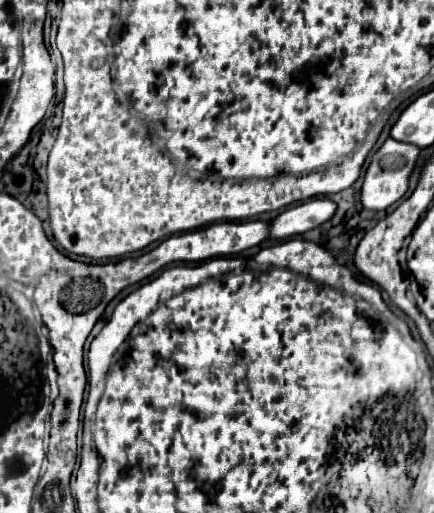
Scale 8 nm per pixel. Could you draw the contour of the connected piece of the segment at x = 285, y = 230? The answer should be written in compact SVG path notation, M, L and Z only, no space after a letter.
M309 200L299 206L293 206L269 222L269 238L283 240L289 236L301 236L327 222L333 212L335 202L331 200Z

